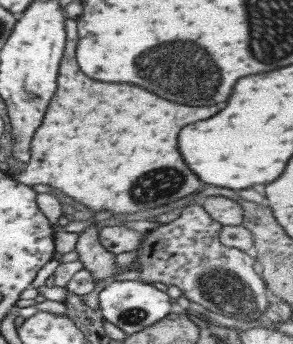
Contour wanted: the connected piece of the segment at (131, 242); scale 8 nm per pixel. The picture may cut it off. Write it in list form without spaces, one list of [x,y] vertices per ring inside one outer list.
[[[113,223],[100,225],[97,236],[97,241],[113,255],[136,249],[142,239],[142,234],[129,230],[125,224]]]

